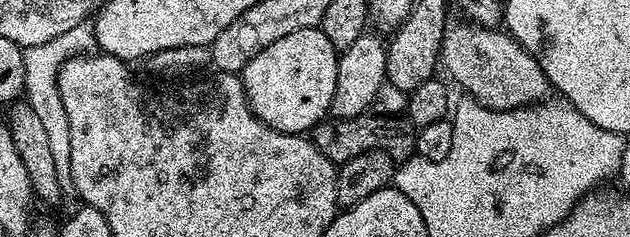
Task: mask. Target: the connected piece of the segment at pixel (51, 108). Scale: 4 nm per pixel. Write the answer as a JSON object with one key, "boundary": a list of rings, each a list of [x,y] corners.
{"boundary":[[[88,23],[75,26],[63,34],[59,34],[49,42],[43,42],[39,46],[31,46],[23,51],[23,66],[25,67],[25,91],[24,103],[35,110],[39,123],[47,134],[47,146],[51,150],[55,161],[55,174],[59,178],[59,190],[62,197],[71,198],[77,196],[77,187],[71,178],[71,122],[67,110],[63,110],[63,98],[59,94],[57,75],[68,60],[74,59],[78,54],[85,54],[94,47],[93,29]]]}

